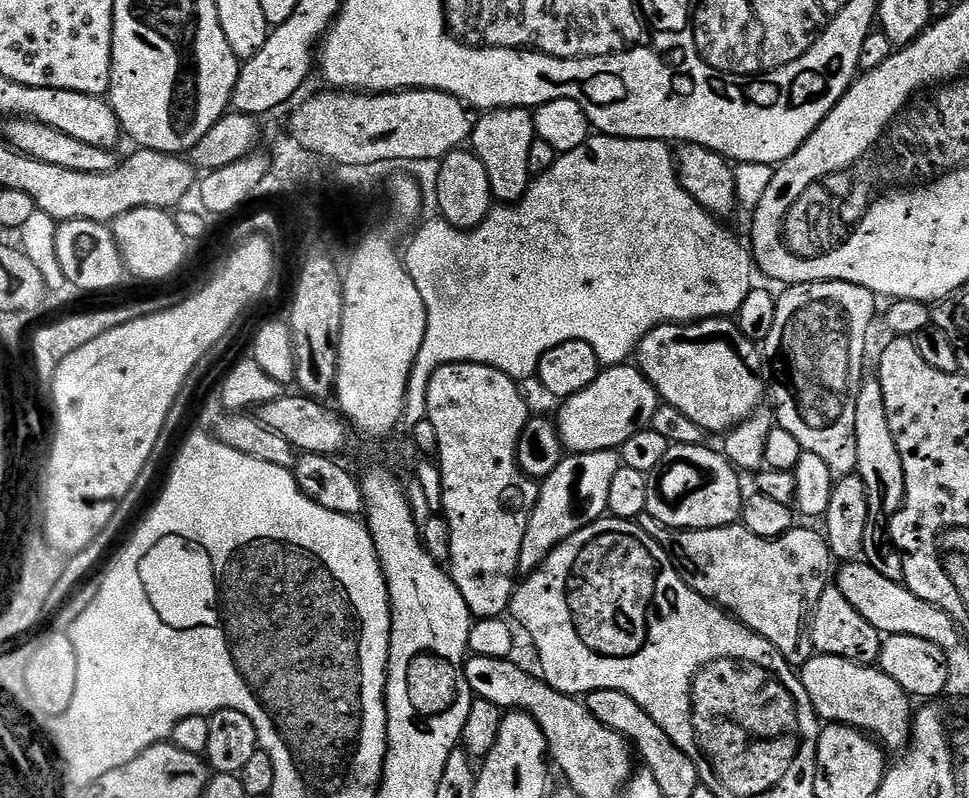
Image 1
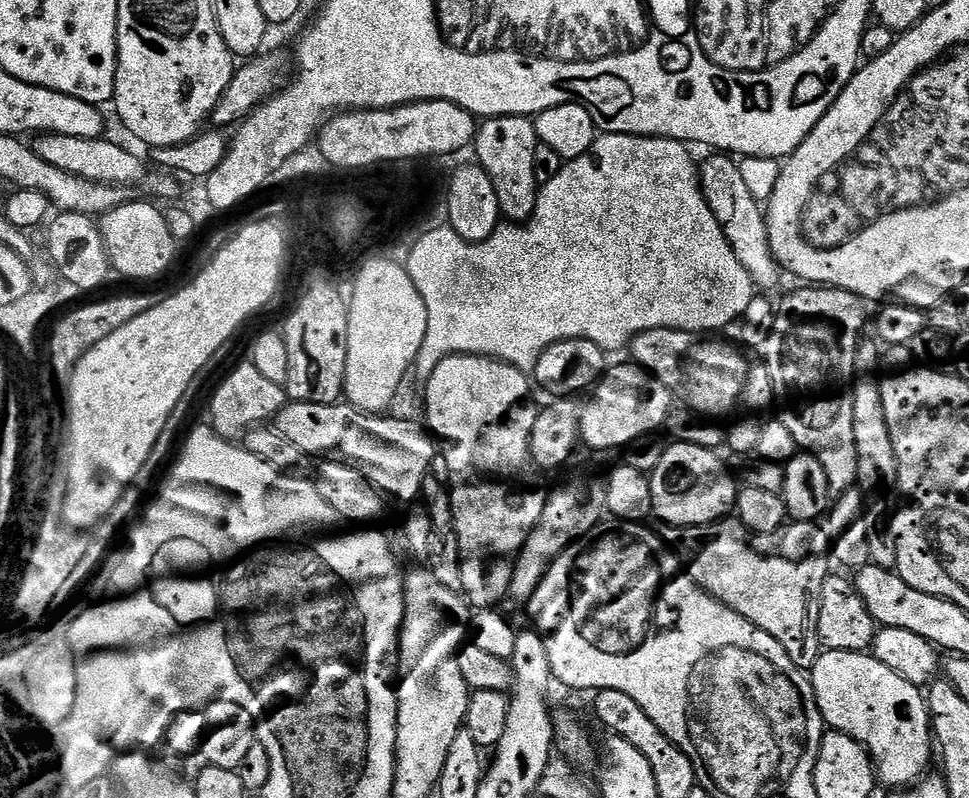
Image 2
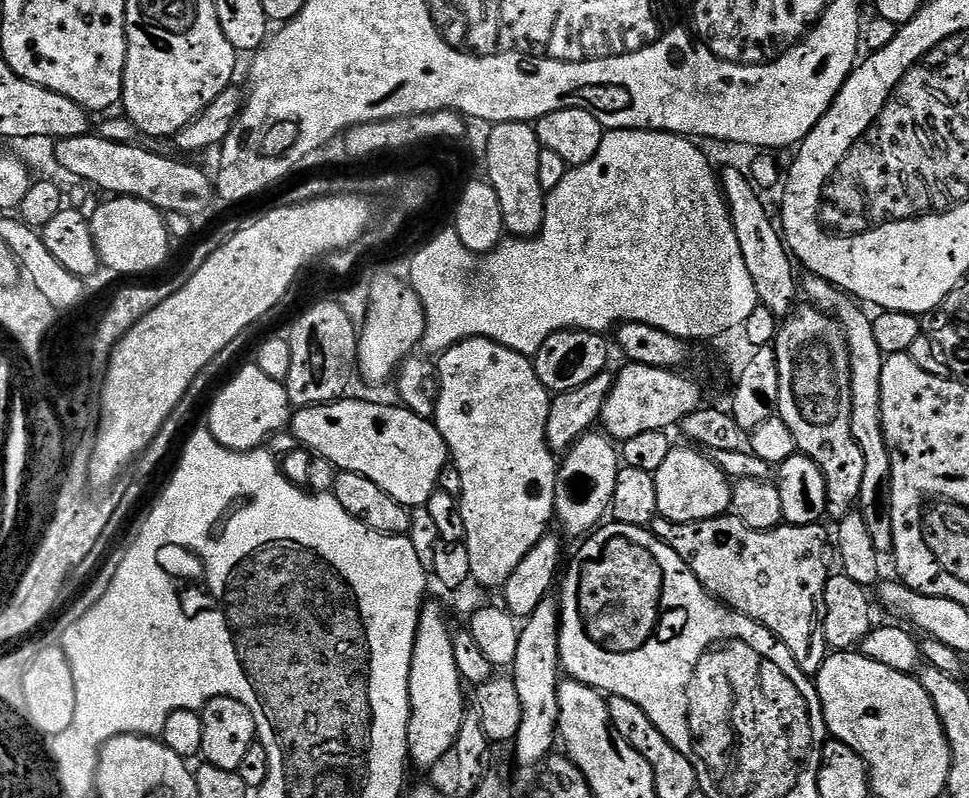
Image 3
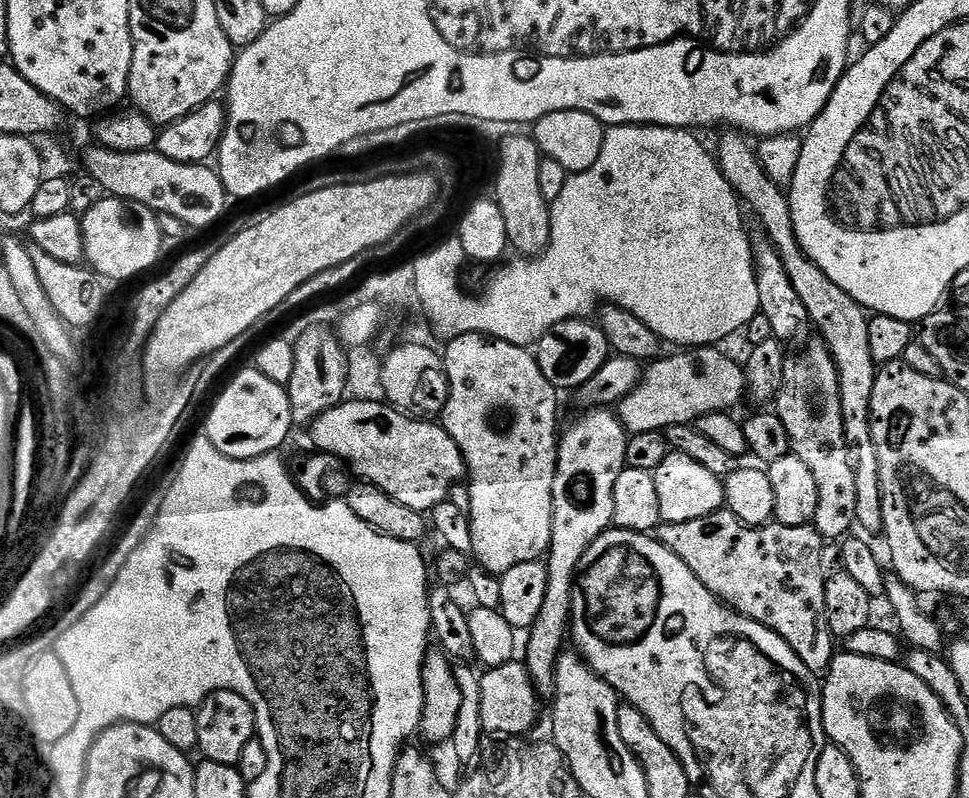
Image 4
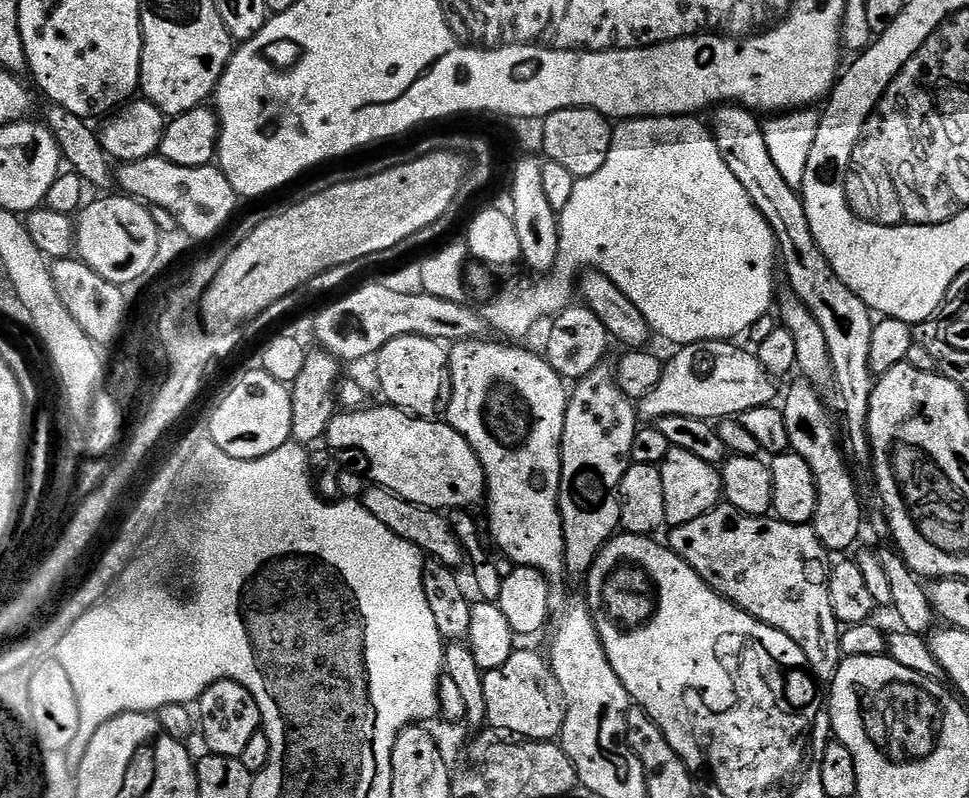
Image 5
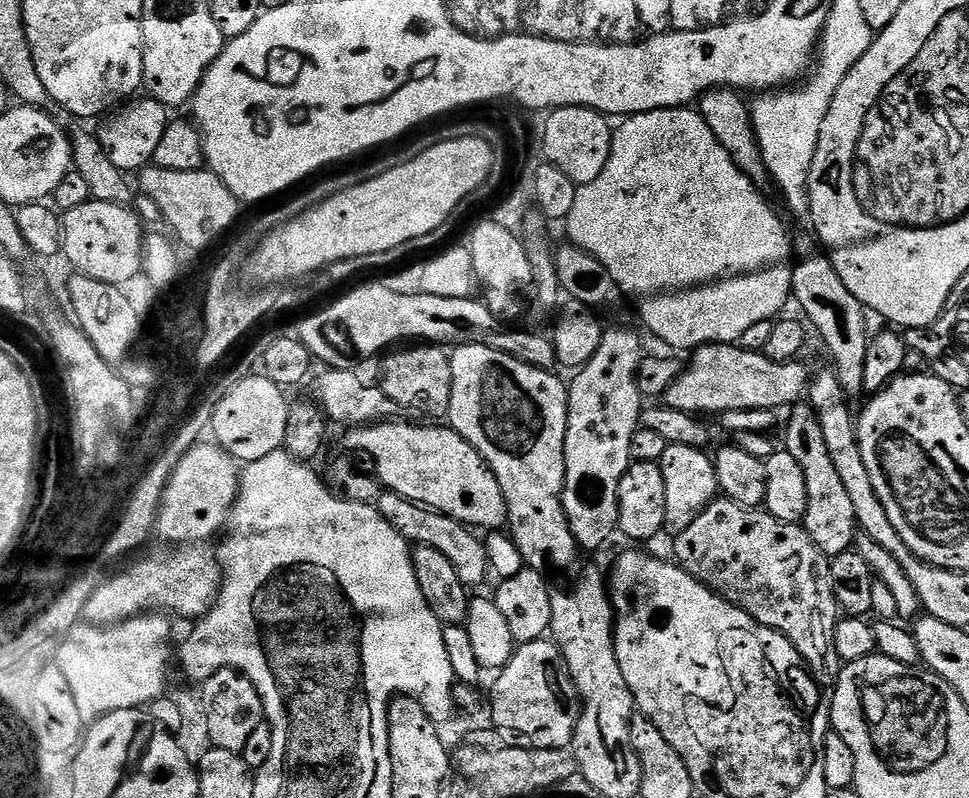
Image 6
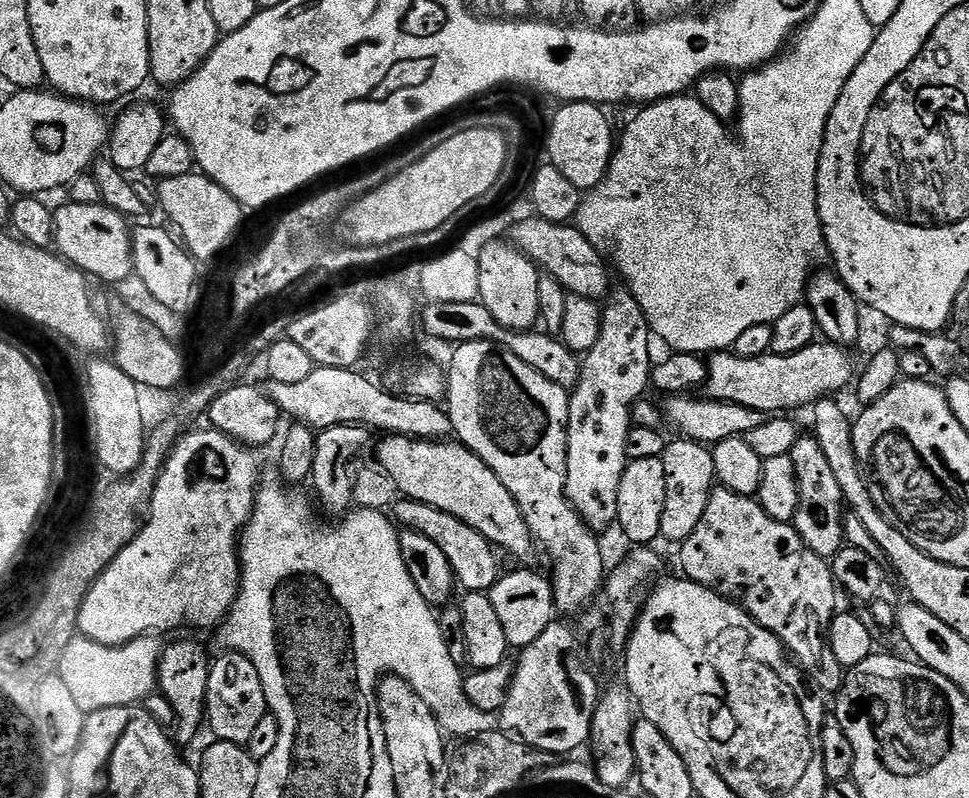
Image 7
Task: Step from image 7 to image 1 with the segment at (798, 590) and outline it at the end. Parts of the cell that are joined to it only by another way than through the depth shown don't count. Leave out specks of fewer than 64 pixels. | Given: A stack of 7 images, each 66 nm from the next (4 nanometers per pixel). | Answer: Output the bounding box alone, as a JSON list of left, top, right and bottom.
[638,514,834,668]

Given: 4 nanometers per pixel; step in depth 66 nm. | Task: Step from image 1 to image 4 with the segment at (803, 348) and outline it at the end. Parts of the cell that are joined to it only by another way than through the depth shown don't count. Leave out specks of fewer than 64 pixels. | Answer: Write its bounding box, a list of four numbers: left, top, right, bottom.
[774,338,858,542]

